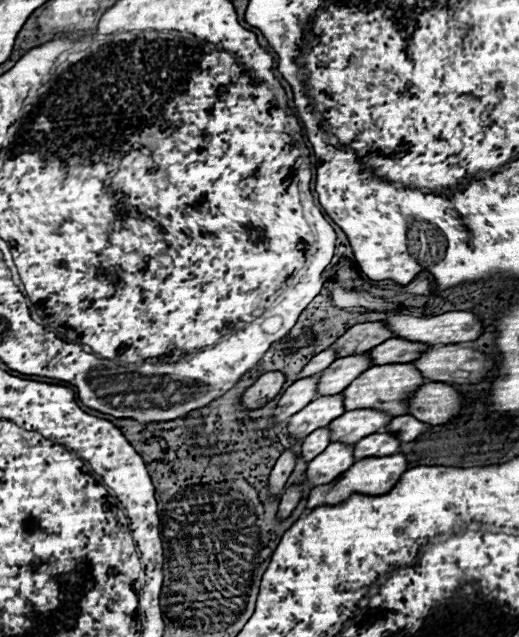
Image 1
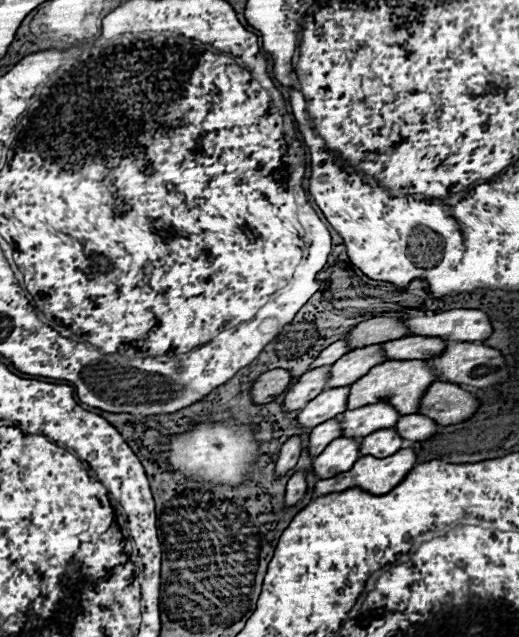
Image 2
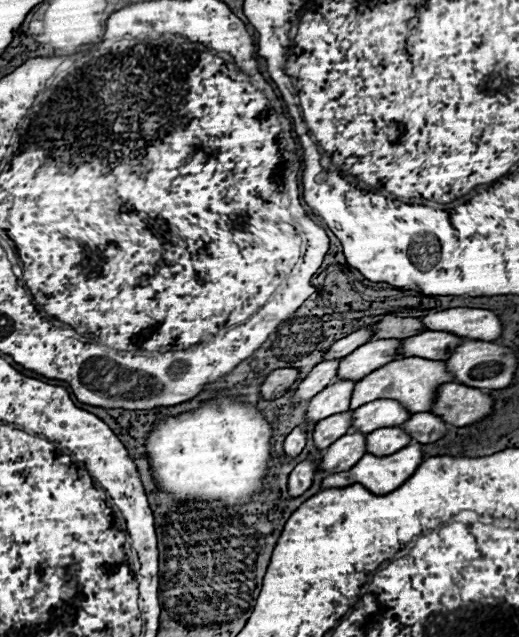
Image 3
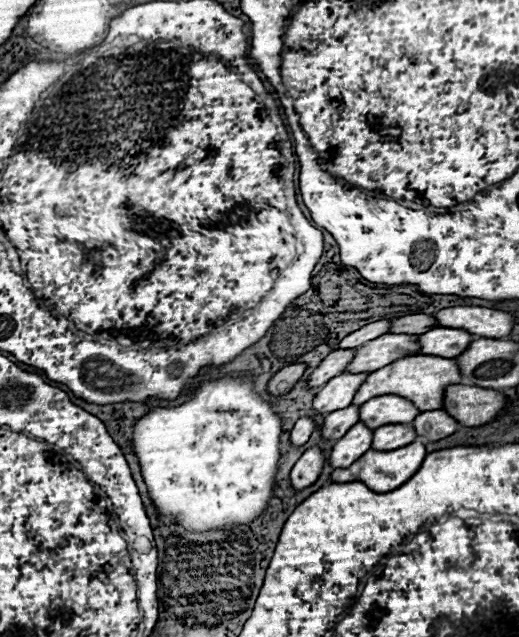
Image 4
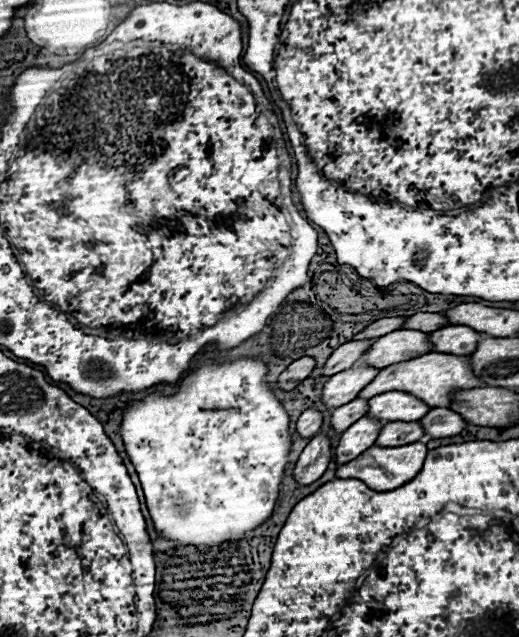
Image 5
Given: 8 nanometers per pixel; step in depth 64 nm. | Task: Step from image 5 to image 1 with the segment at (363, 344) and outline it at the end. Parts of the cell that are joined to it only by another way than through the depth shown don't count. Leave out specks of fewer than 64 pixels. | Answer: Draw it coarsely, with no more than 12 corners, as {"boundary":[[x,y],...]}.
{"boundary":[[318,378],[298,380],[282,394],[274,424],[316,398]]}

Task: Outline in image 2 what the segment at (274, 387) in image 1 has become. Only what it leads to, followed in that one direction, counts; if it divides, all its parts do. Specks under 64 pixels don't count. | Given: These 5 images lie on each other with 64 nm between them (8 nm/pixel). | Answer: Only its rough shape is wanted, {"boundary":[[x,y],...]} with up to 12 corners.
{"boundary":[[288,370],[264,372],[252,386],[252,402],[268,404],[286,390]]}

